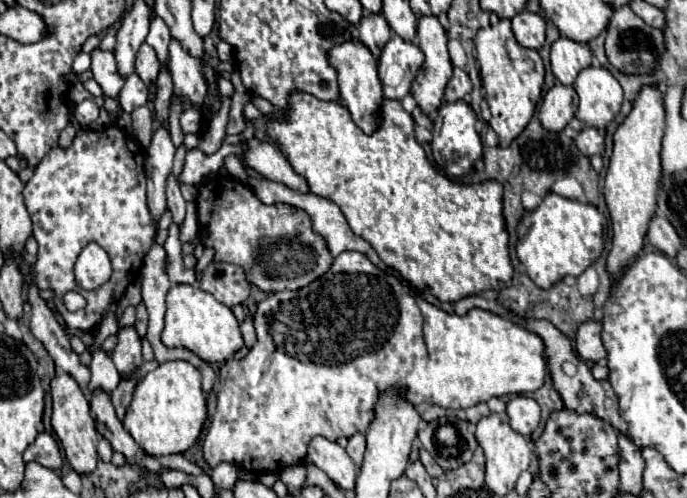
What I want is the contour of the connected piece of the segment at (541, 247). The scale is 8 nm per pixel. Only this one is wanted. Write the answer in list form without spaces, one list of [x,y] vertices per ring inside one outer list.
[[[547,193],[541,205],[529,213],[529,221],[523,216],[517,225],[517,232],[523,239],[517,245],[517,255],[527,269],[527,275],[543,289],[561,281],[565,275],[579,277],[603,251],[607,219],[591,203],[579,203],[557,193]]]

